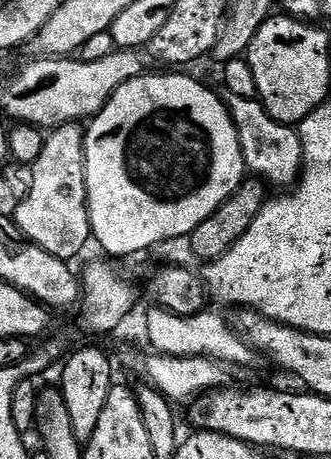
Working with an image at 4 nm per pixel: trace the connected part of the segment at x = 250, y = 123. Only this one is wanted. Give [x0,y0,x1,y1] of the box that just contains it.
[225,96,302,191]

